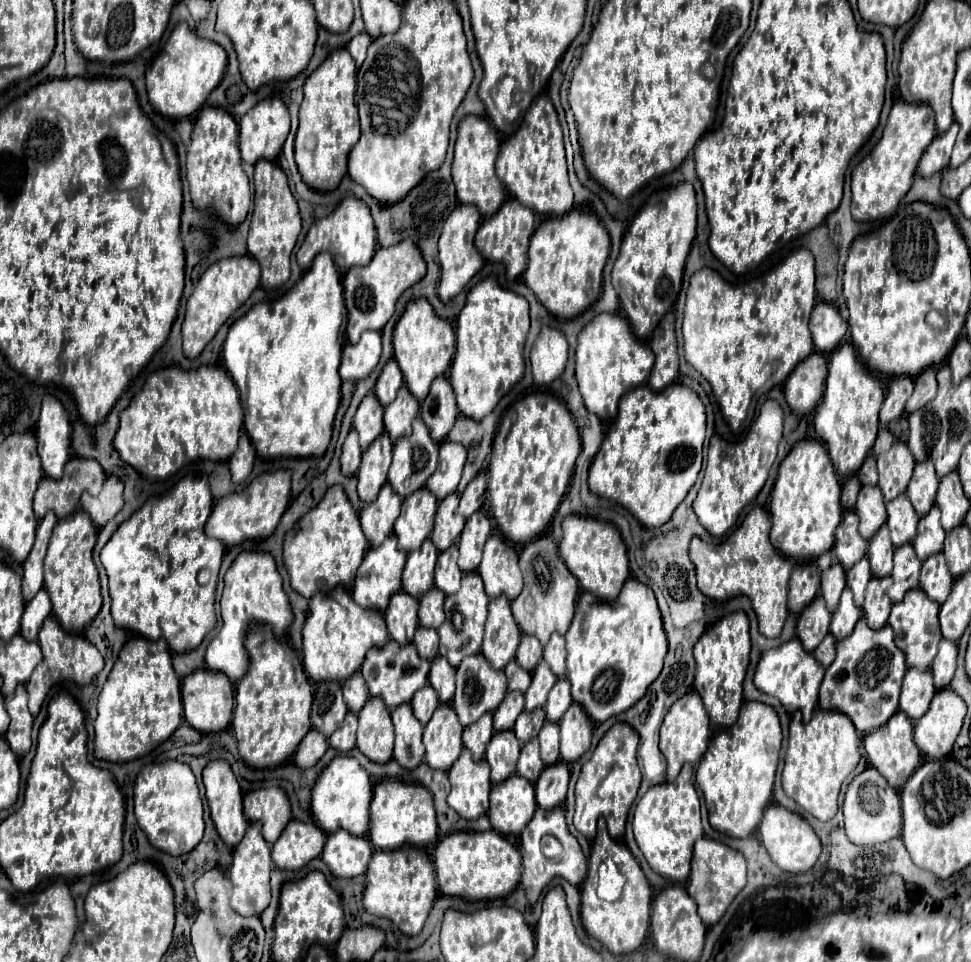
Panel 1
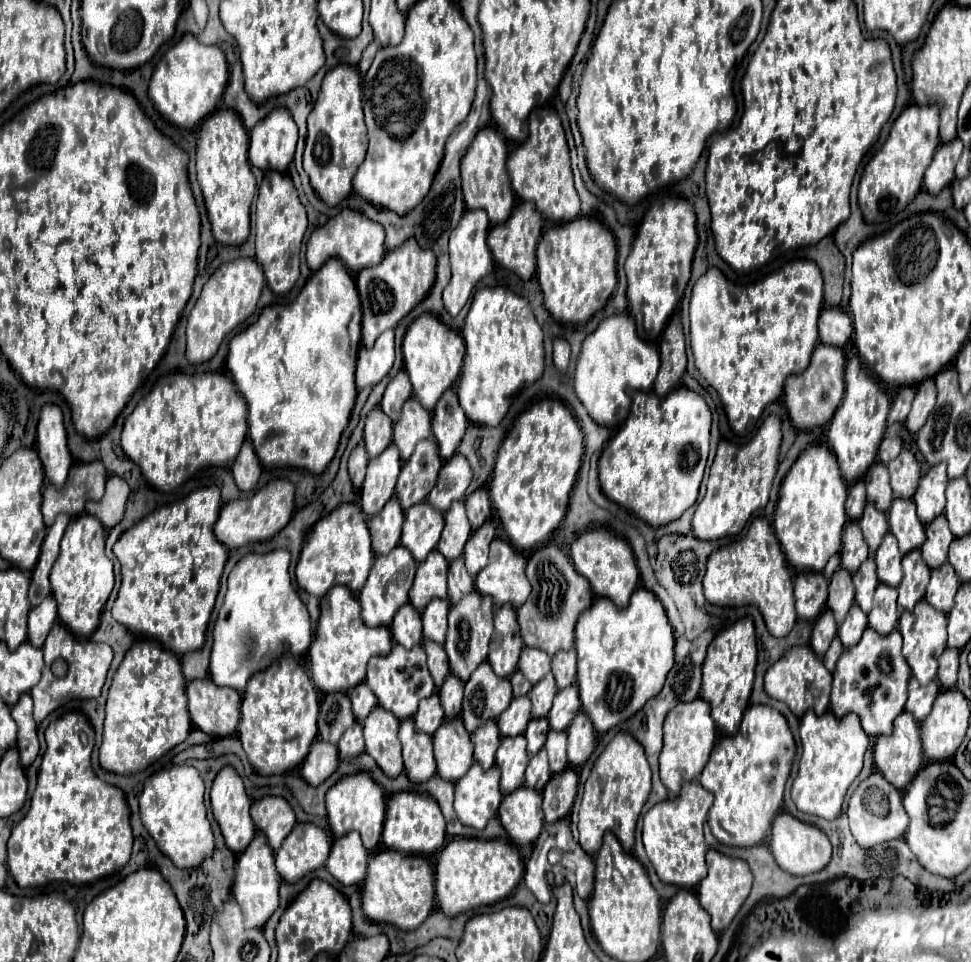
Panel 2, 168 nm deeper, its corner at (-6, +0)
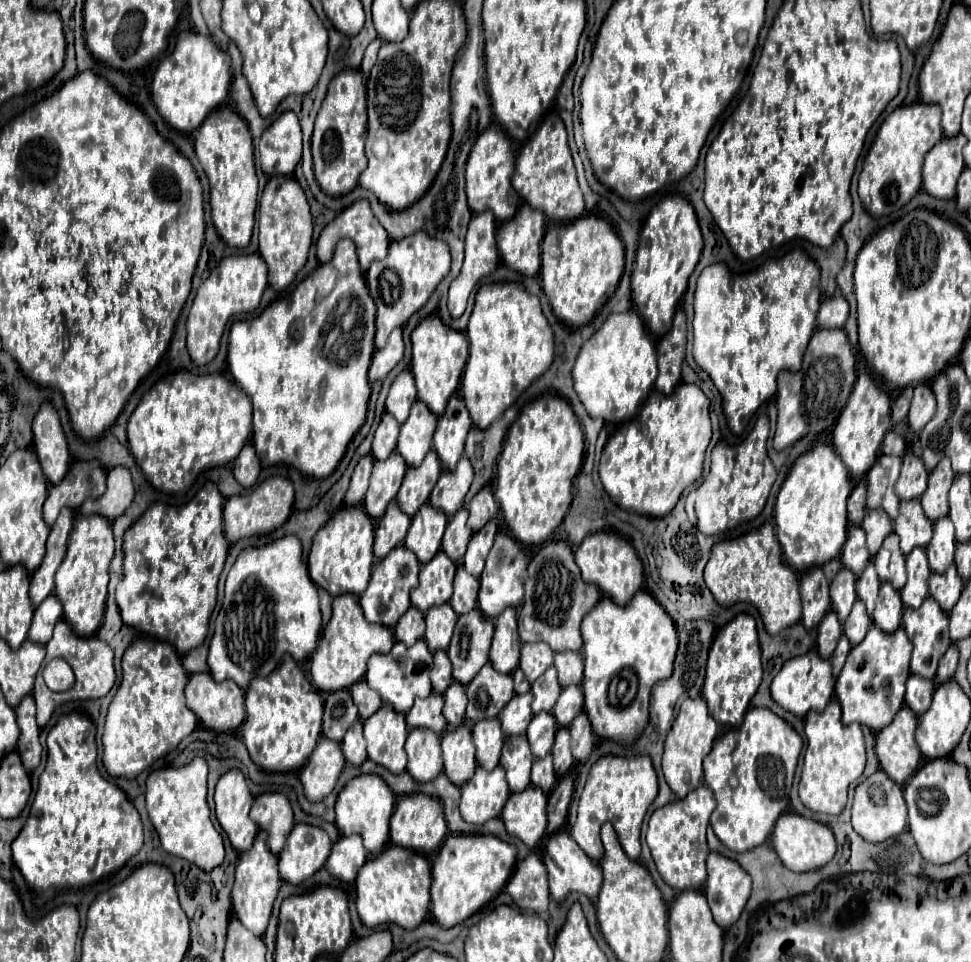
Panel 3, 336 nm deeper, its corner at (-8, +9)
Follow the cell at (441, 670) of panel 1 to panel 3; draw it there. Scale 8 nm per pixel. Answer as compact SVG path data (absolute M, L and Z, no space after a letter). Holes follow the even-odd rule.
M454 681L444 693L444 717L450 727L458 727L466 717L466 695L464 695L464 685Z

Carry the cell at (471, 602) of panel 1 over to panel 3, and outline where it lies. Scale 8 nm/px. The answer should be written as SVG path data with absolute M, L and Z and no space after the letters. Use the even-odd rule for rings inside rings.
M472 609L458 617L454 637L448 647L452 675L456 681L468 685L484 663L488 663L492 637L494 623L490 617L482 615L480 609Z

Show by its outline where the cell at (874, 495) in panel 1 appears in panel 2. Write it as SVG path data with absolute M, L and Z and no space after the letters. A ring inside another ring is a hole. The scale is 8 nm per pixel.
M866 504L866 510L862 518L858 520L860 530L864 534L866 544L870 546L870 552L876 552L882 544L882 538L888 534L888 518L884 512L874 508L874 504Z

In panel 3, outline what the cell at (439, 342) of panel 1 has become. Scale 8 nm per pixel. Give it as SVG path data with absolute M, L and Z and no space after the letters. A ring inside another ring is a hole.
M430 315L412 331L412 375L418 387L418 399L428 403L434 415L442 415L450 395L456 393L460 375L468 359L468 337L464 331L448 327L440 317Z

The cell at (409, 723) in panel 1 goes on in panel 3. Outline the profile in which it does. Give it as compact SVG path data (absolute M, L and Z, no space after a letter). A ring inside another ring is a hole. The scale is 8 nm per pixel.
M412 729L406 739L408 767L406 771L420 783L442 773L440 737L430 729Z

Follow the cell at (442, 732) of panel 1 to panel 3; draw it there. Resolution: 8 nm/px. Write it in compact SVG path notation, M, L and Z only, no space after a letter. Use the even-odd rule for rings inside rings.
M462 723L454 729L446 729L442 733L442 755L444 755L444 773L452 783L460 787L468 775L476 769L476 751L472 743L470 725Z

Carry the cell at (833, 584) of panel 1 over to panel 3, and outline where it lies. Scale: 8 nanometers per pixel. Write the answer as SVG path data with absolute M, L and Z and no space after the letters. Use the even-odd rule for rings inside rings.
M840 569L834 581L830 583L830 597L832 597L832 609L838 613L838 619L844 621L850 615L852 603L856 601L856 591L854 591L856 575L850 569Z

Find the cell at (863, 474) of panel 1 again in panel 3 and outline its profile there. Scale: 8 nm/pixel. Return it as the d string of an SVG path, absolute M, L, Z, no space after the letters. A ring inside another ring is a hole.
M880 455L872 469L866 475L868 481L868 509L884 509L892 519L898 515L898 495L894 491L898 473L900 473L900 457Z

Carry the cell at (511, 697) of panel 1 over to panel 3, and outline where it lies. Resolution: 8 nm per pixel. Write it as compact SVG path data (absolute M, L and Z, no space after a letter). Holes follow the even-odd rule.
M530 691L524 695L514 695L510 699L510 703L500 711L498 719L502 723L502 731L506 737L526 733L526 727L532 719L532 709L530 709L532 699L534 699L534 695Z

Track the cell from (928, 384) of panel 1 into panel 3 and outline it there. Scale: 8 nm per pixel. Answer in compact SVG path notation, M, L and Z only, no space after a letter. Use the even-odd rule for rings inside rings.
M920 383L914 387L914 399L908 413L908 423L912 431L922 431L922 427L932 419L936 413L936 397L932 395L932 389L926 383Z

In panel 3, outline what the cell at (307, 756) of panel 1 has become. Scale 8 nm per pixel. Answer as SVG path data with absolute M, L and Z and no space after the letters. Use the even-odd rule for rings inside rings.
M322 737L300 773L306 797L310 801L322 801L334 789L344 765L346 761L340 743Z

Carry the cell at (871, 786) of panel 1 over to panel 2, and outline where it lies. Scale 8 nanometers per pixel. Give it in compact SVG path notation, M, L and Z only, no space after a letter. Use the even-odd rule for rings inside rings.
M874 772L872 776L868 776L854 790L848 804L848 818L850 818L852 836L862 848L874 848L882 842L902 838L908 828L908 816L902 806L902 794L880 772Z

